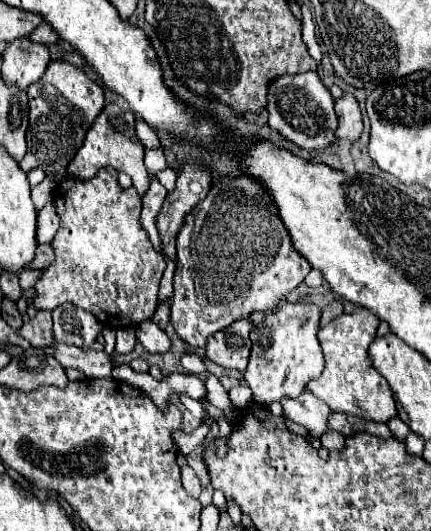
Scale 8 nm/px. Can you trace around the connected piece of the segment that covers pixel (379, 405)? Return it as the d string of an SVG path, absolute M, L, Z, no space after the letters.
M357 308L351 314L341 314L319 330L319 342L325 354L325 368L319 378L307 384L317 398L321 398L331 410L343 414L359 414L365 420L387 422L397 416L395 398L387 380L375 372L369 358L369 344L375 340L379 318L367 308Z

